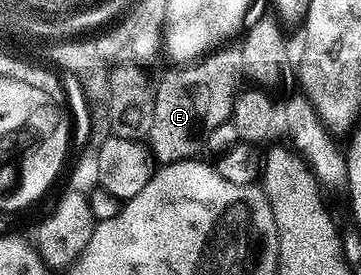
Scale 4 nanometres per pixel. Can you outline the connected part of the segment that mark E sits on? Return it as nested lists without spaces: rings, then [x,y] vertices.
[[[220,49],[193,65],[170,69],[154,88],[154,116],[148,146],[159,164],[192,159],[220,125],[231,122],[234,102],[248,79],[241,50]]]

